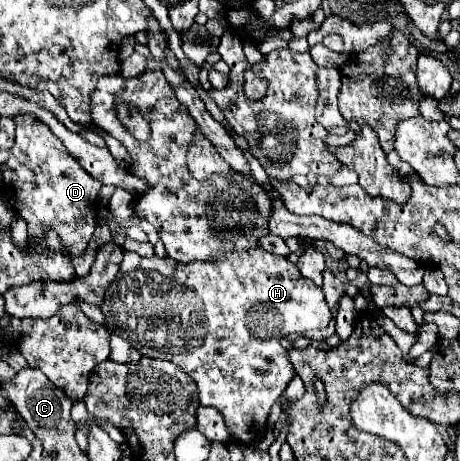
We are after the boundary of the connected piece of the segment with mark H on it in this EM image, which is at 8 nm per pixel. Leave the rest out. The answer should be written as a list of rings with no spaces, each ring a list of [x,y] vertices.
[[[263,249],[225,253],[215,261],[195,261],[191,265],[177,263],[169,257],[141,257],[125,251],[123,265],[111,289],[107,289],[107,301],[103,301],[101,311],[105,313],[107,327],[123,335],[143,357],[173,361],[189,373],[199,385],[201,405],[219,409],[231,437],[243,445],[259,437],[271,405],[295,377],[295,369],[281,339],[309,329],[323,329],[333,317],[321,287],[305,279],[289,259]]]

